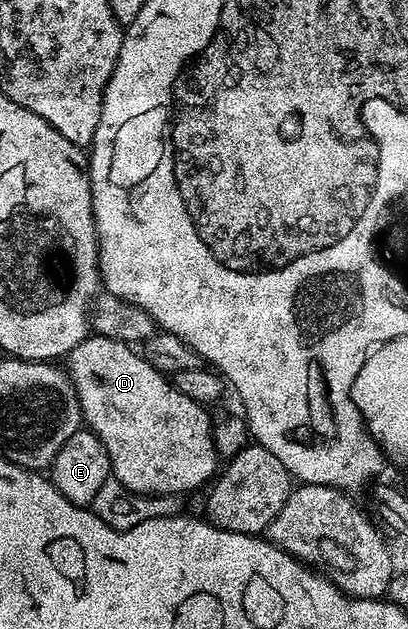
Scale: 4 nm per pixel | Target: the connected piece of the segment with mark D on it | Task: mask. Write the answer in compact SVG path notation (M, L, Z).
M88 335L69 353L70 382L78 392L85 428L91 429L106 448L113 480L121 483L131 493L143 495L190 493L193 489L200 488L206 480L209 482L220 469L220 458L217 449L214 448L211 410L205 405L196 403L196 399L188 399L188 395L180 395L180 391L176 391L173 383L152 368L141 352L134 350L133 353L130 349L133 348L125 341Z

